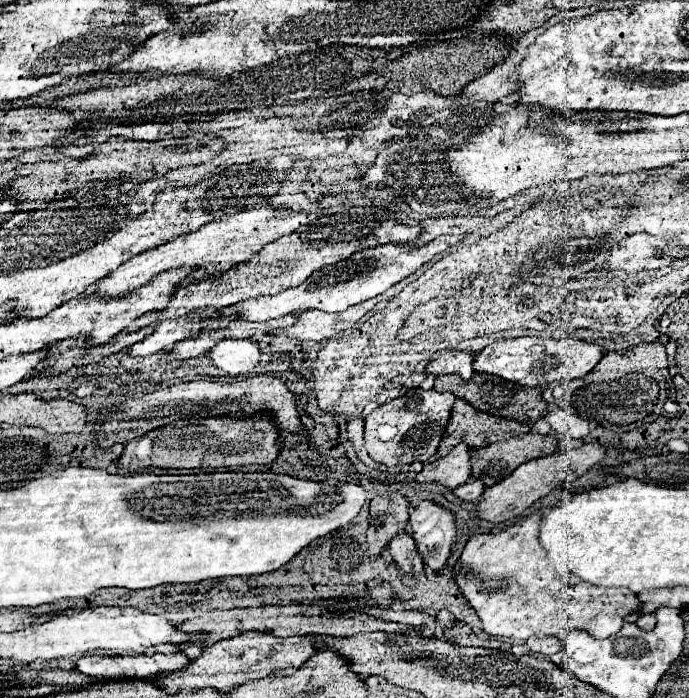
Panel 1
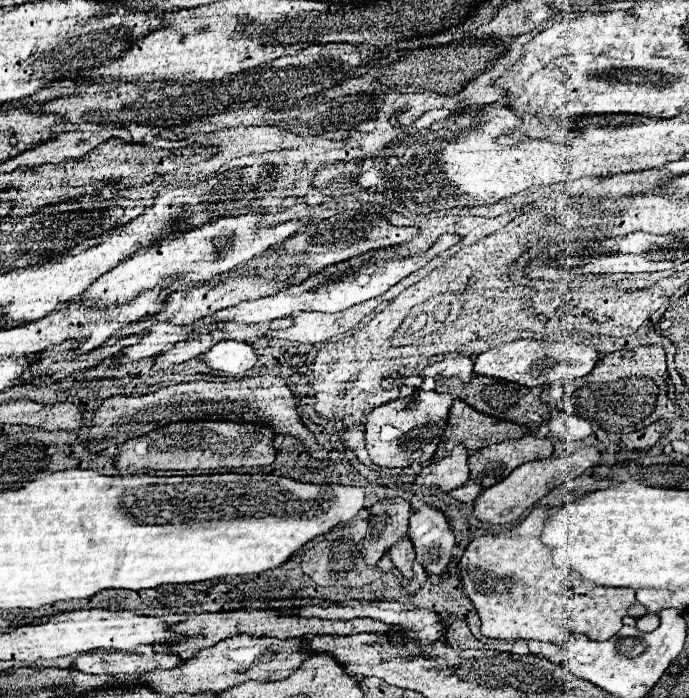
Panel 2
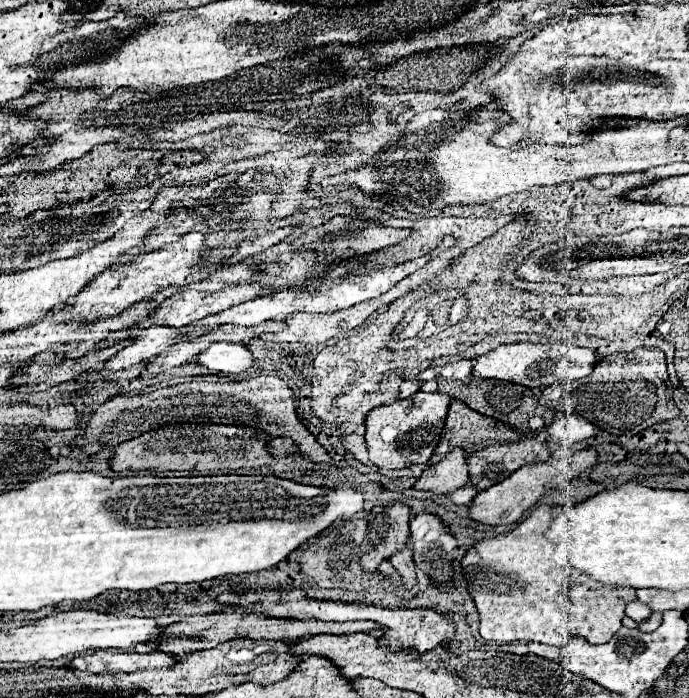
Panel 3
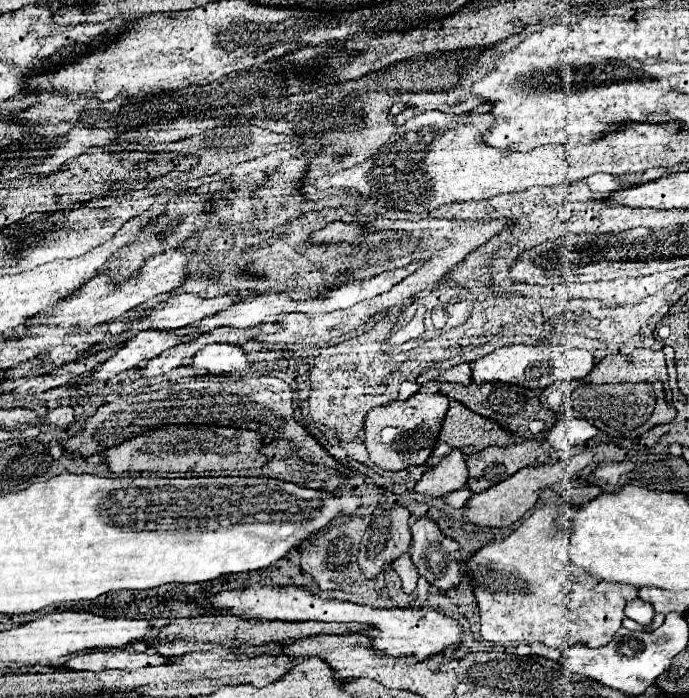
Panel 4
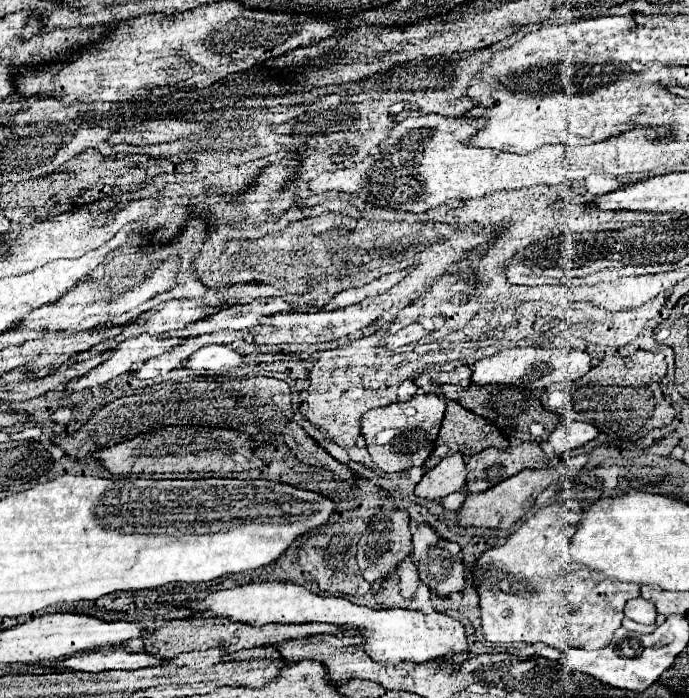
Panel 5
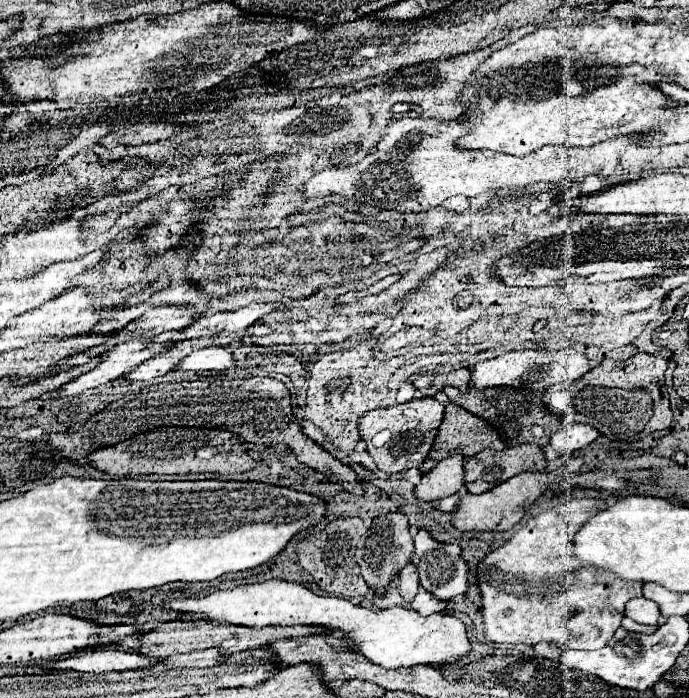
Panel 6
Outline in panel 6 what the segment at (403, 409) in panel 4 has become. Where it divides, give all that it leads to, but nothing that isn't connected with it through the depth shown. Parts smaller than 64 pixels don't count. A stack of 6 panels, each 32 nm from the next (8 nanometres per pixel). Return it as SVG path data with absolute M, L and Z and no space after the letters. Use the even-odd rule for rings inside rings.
M414 398L404 404L394 404L380 410L370 410L358 420L358 430L366 442L366 450L382 472L404 472L418 468L432 450L434 438L442 424L444 404L436 398Z

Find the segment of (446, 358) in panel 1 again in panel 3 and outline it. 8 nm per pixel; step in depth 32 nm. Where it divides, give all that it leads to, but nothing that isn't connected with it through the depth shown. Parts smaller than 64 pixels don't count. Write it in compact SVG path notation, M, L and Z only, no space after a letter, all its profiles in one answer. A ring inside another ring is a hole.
M460 358L456 362L448 362L442 366L428 366L418 374L420 380L430 380L430 378L446 378L446 380L460 380L464 384L470 384L472 380L472 360Z

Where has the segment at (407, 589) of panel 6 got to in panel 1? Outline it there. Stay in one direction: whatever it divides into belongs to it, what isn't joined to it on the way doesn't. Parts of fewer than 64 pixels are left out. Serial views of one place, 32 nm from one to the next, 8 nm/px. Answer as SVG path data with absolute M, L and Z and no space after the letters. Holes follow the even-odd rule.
M400 532L390 544L388 544L388 550L394 558L394 562L402 568L404 574L408 574L412 570L412 562L418 554L416 550L416 542L412 540L412 536L408 532Z

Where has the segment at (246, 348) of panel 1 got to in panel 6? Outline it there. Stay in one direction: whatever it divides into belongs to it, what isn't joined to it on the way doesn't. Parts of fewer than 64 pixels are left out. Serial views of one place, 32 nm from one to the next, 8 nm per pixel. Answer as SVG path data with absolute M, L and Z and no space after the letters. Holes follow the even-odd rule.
M208 346L194 351L184 358L178 368L183 371L202 371L222 373L236 364L234 354L228 346Z

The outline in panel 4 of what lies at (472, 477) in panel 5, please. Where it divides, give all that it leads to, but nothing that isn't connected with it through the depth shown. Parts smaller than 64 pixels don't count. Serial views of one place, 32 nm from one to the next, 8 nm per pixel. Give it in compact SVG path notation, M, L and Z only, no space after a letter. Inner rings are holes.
M524 440L514 446L488 446L468 456L468 488L484 492L486 488L506 480L524 466L548 462L548 452L536 440Z

